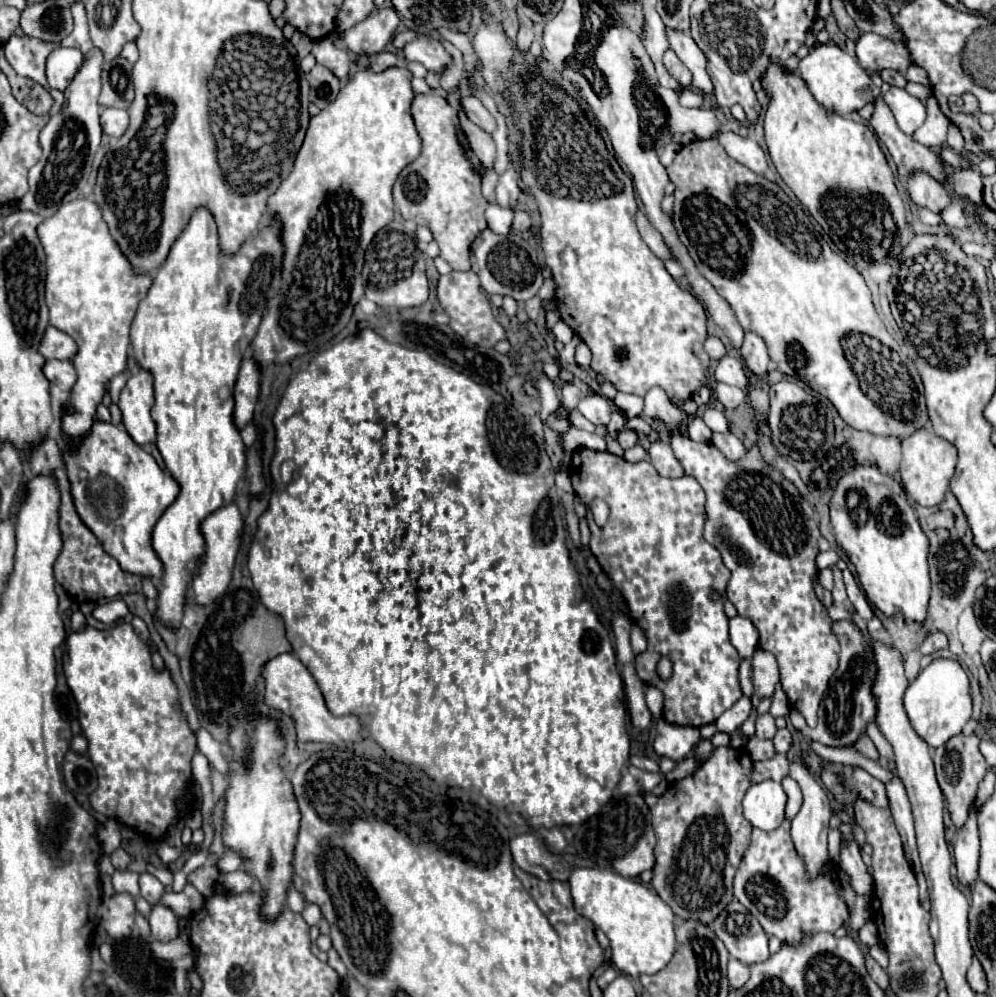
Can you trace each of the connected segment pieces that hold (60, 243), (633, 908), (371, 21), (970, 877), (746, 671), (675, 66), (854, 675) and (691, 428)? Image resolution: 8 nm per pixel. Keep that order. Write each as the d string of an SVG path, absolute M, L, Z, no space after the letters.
M78 198L64 204L52 218L40 224L38 234L46 252L46 304L50 308L50 326L66 332L78 344L78 352L72 356L78 380L60 416L62 434L74 450L90 434L110 380L126 370L130 324L140 298L144 298L152 284L152 276L146 272L136 274L118 242L110 236L102 210L94 200Z
M574 868L570 888L576 912L608 936L612 962L622 974L638 978L642 974L656 974L668 966L676 948L674 914L652 888L612 870L596 868Z
M376 8L366 20L358 22L350 30L342 32L340 38L344 40L346 48L354 54L378 54L392 42L394 32L400 24L398 12L394 8Z
M972 812L962 828L956 830L954 838L954 862L958 868L958 880L972 884L978 878L978 828L976 812Z
M742 660L742 664L740 664L740 686L742 686L742 692L744 692L744 696L752 696L752 694L754 694L750 660Z
M666 50L664 54L664 66L668 70L668 74L678 80L682 86L688 86L692 82L692 72L678 60L678 56L672 50Z
M836 620L832 624L832 632L840 642L840 666L820 702L816 728L802 730L802 734L826 746L852 746L856 738L866 730L866 724L876 716L876 700L872 696L876 664L868 640L860 634L860 630L856 630L852 622Z
M692 416L692 418L688 418L686 424L688 424L688 436L694 442L710 442L712 440L712 430L704 424L702 418Z

